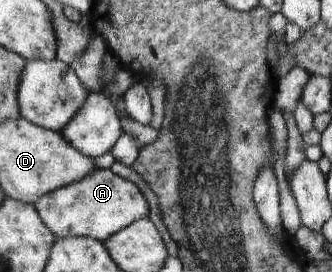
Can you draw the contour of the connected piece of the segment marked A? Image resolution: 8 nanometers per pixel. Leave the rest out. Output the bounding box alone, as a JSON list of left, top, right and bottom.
[34,169,150,241]

